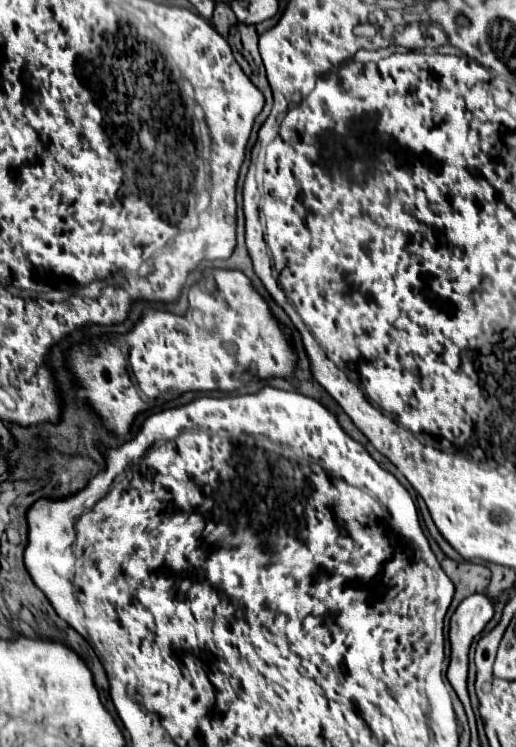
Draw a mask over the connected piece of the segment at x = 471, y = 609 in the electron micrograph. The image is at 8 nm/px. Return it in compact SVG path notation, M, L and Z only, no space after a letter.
M478 593L474 597L468 597L466 601L462 601L458 605L458 609L454 611L452 619L450 619L450 645L452 645L452 653L450 653L450 665L448 665L448 671L446 671L446 677L450 681L450 685L454 687L456 695L460 697L464 709L466 709L466 715L468 715L468 723L470 723L470 729L476 731L476 721L474 721L474 713L472 713L472 707L470 707L470 699L468 699L468 689L466 689L466 677L468 677L468 651L470 651L470 645L472 645L472 639L486 627L486 623L494 617L494 603L488 595L484 593Z

